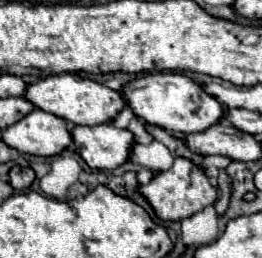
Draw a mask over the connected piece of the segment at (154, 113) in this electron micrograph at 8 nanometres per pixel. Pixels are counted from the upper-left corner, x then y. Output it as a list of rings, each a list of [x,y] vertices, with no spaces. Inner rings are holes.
[[[164,72],[144,74],[124,84],[118,92],[138,118],[142,118],[148,124],[160,126],[168,132],[182,132],[182,134],[202,132],[210,128],[214,122],[218,122],[224,110],[224,106],[214,98],[210,98],[210,94],[206,94],[200,84],[182,74],[164,74]]]

